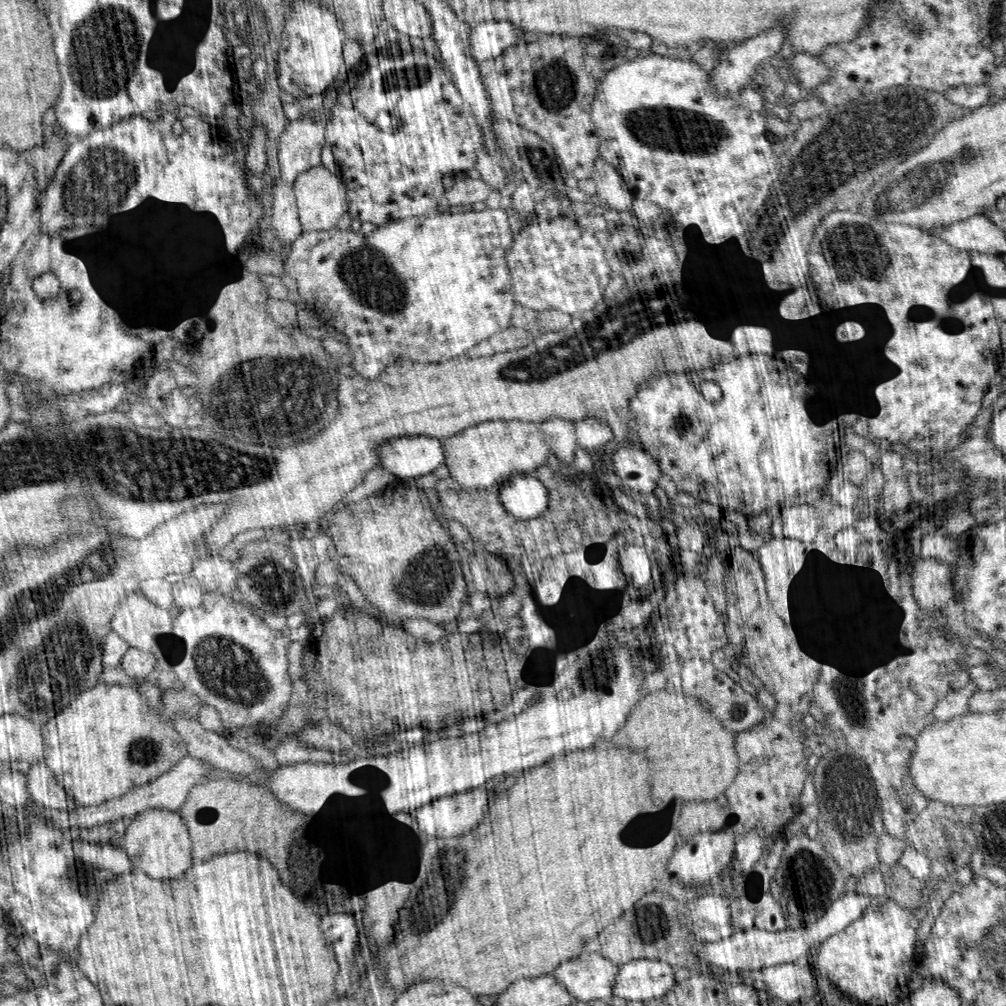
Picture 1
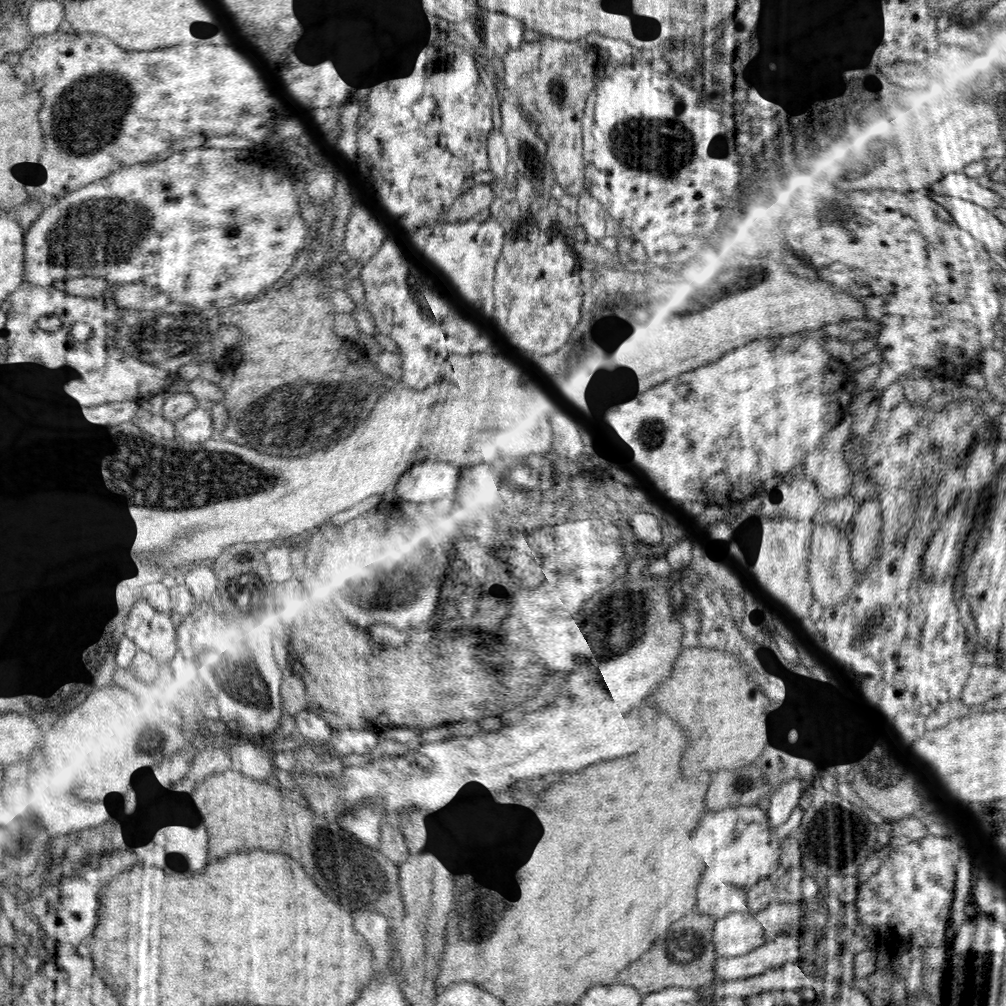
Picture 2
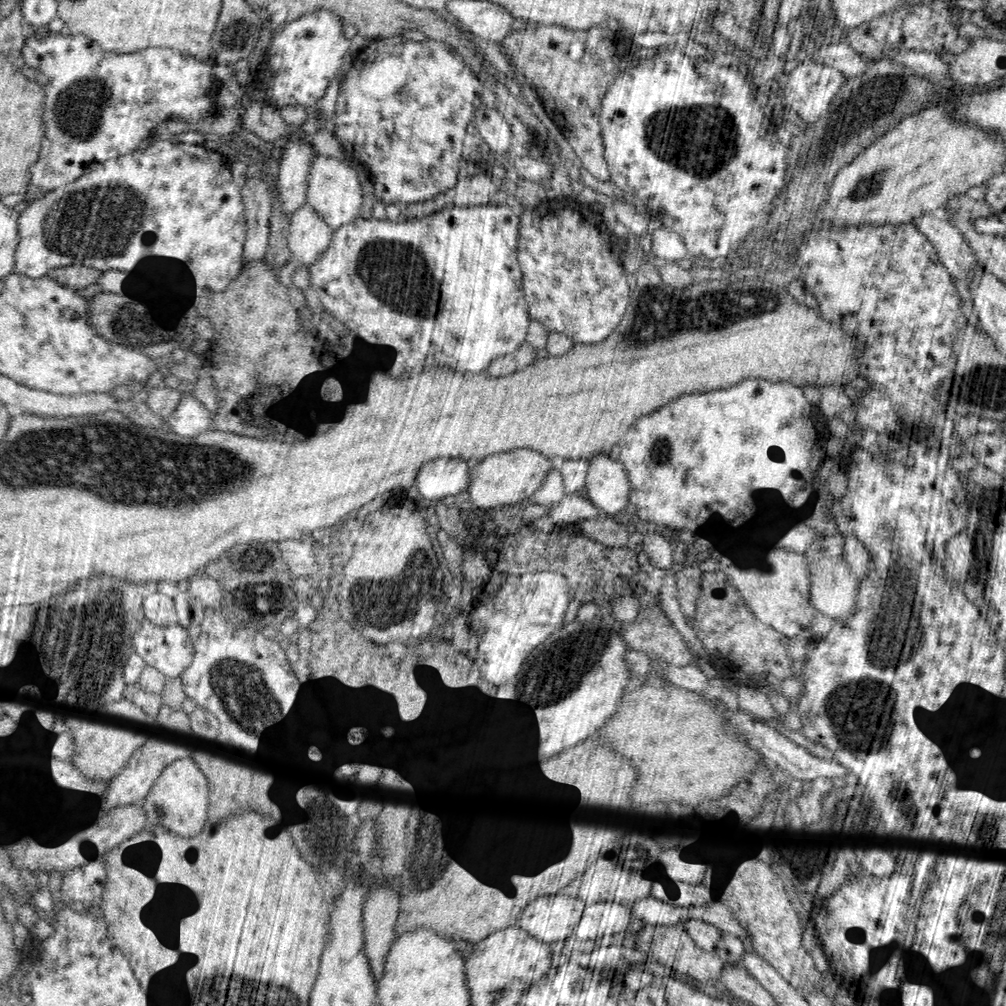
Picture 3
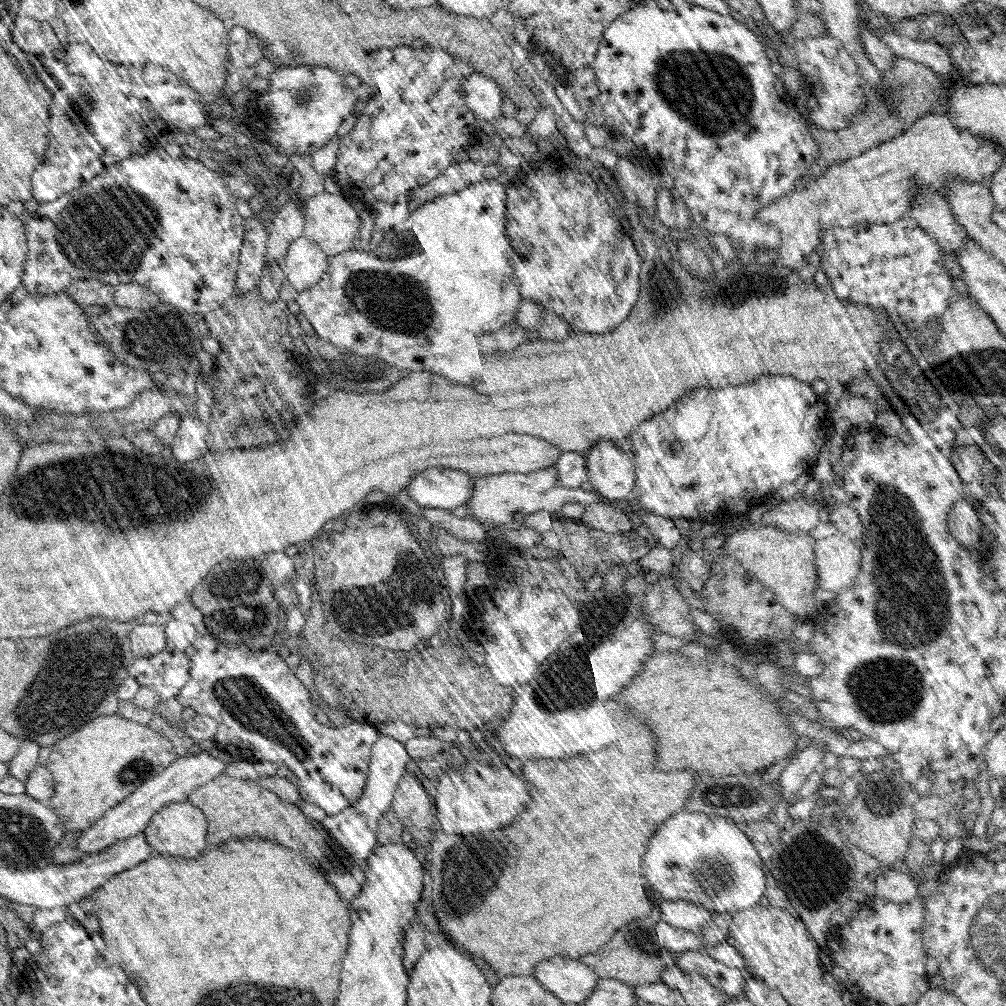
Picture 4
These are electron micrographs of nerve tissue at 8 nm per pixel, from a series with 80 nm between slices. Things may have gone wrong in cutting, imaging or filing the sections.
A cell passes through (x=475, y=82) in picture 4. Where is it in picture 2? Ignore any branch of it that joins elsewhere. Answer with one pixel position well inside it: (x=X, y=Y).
(x=499, y=158)

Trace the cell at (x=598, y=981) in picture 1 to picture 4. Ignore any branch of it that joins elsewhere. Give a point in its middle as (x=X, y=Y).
(x=571, y=981)

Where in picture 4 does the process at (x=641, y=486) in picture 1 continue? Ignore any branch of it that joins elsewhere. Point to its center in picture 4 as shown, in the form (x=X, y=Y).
(x=612, y=470)

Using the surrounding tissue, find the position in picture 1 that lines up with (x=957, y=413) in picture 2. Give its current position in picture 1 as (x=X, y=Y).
(x=930, y=480)

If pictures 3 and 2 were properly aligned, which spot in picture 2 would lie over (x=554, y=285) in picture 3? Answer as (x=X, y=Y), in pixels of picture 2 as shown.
(x=520, y=297)

